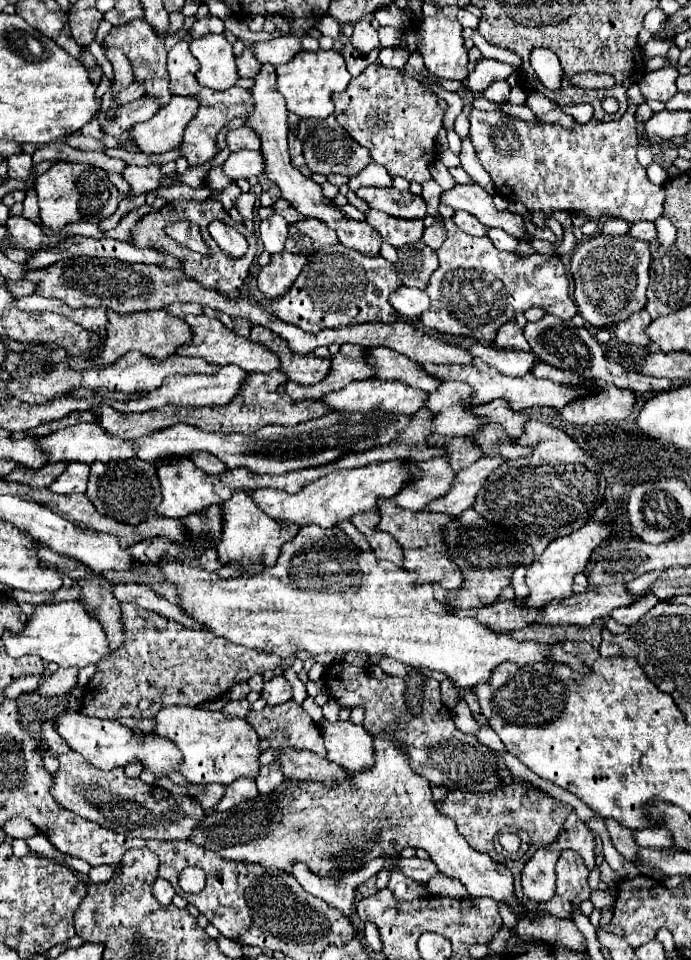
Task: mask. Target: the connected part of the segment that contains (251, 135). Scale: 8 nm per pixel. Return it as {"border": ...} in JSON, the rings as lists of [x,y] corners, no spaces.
{"border":[[[248,126],[230,130],[230,132],[226,134],[226,142],[228,142],[230,152],[242,150],[242,148],[252,148],[252,150],[258,150],[258,148],[260,148],[260,138],[258,138],[258,134],[256,134],[254,130],[250,130]]]}

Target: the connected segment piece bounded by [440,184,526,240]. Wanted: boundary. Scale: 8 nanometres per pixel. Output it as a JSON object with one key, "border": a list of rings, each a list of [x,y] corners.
{"border":[[[454,184],[454,188],[442,192],[440,202],[452,206],[454,210],[466,210],[474,214],[482,224],[490,228],[502,228],[504,232],[524,240],[526,230],[522,216],[508,210],[498,210],[492,198],[494,196],[478,184]]]}

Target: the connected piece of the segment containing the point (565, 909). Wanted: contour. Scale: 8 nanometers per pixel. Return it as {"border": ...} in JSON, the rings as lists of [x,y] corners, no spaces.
{"border":[[[564,850],[558,860],[558,898],[562,898],[560,918],[572,918],[574,910],[590,898],[590,892],[588,868],[582,856],[574,850]]]}

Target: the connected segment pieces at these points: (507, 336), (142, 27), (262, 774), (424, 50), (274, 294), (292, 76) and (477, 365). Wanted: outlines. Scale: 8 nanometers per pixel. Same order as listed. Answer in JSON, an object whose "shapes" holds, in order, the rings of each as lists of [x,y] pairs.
{"shapes":[[[[506,322],[496,336],[496,346],[500,348],[508,348],[508,350],[524,350],[524,352],[532,352],[530,344],[524,340],[522,328],[518,328],[516,322]]],[[[132,20],[124,26],[114,26],[110,30],[110,34],[104,38],[104,46],[120,48],[126,54],[126,58],[130,60],[132,70],[134,70],[134,80],[144,84],[144,88],[146,88],[144,96],[154,96],[154,100],[160,100],[162,106],[172,98],[170,80],[168,80],[168,72],[166,72],[166,54],[168,52],[164,48],[164,40],[158,38],[144,20]]],[[[268,764],[268,766],[260,766],[260,772],[256,776],[256,786],[260,794],[268,794],[274,788],[278,788],[284,780],[284,774],[280,772],[280,768],[276,764]]],[[[438,12],[432,18],[420,18],[417,22],[414,28],[420,28],[418,52],[424,56],[426,68],[440,78],[452,78],[462,82],[468,76],[468,52],[462,40],[462,26],[456,20],[456,16],[444,16],[442,12]]],[[[280,252],[274,254],[270,264],[266,264],[258,274],[258,288],[268,300],[276,300],[292,288],[292,282],[296,282],[296,276],[302,272],[306,264],[304,256]]],[[[316,50],[298,52],[290,62],[276,68],[278,72],[278,92],[286,98],[286,108],[300,118],[324,118],[334,112],[332,94],[340,92],[348,86],[350,74],[346,70],[346,62],[336,50]]],[[[474,358],[472,364],[468,366],[456,366],[456,364],[422,364],[422,368],[436,380],[460,380],[460,382],[466,382],[468,386],[472,386],[472,394],[470,398],[466,400],[468,406],[480,406],[480,404],[488,404],[496,398],[502,398],[508,402],[508,406],[518,412],[518,410],[526,410],[526,408],[532,408],[532,406],[552,406],[552,408],[562,408],[564,404],[580,398],[580,396],[586,396],[588,394],[588,388],[584,386],[560,386],[560,384],[554,384],[550,380],[540,380],[540,378],[534,378],[530,372],[526,376],[520,376],[520,378],[514,378],[514,376],[506,376],[506,374],[500,374],[498,370],[486,366],[480,358]]]]}

